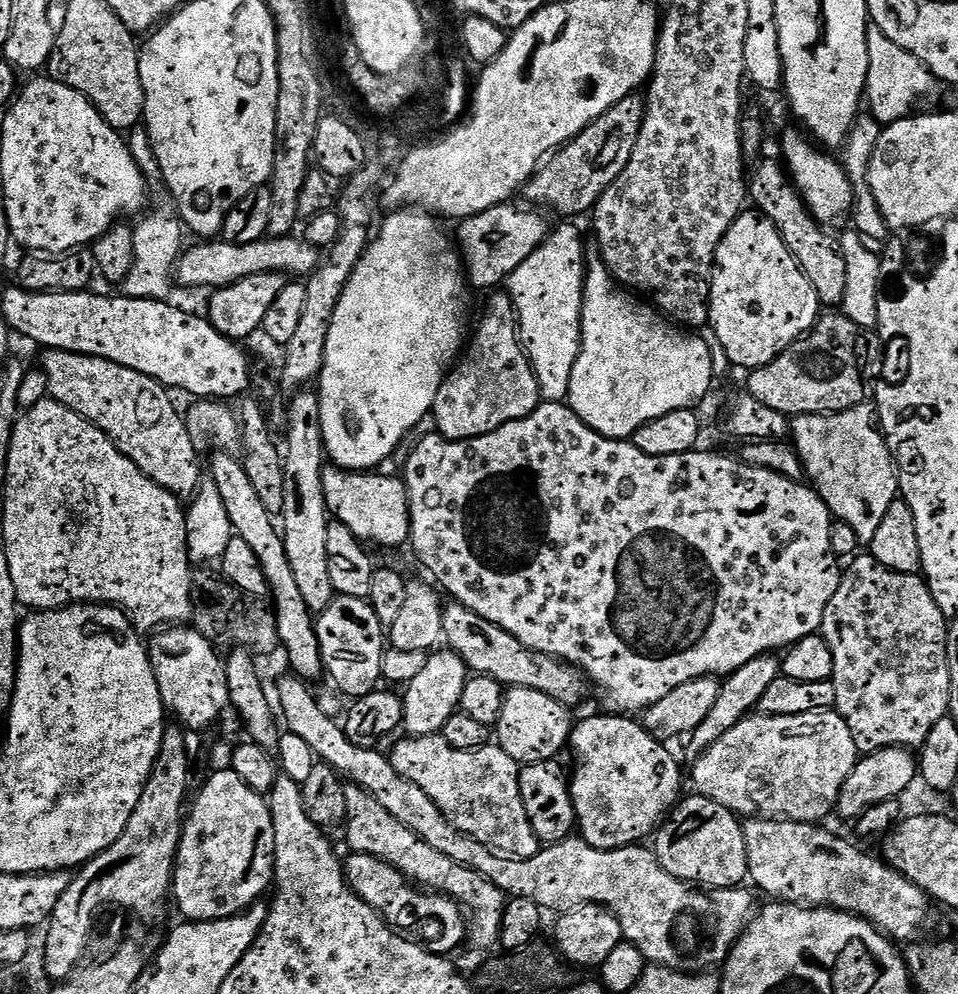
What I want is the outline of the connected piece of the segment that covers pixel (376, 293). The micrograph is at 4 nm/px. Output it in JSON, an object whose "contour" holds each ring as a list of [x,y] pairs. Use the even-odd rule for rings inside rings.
{"contour":[[[396,210],[392,217],[380,228],[380,233],[375,233],[374,239],[364,250],[364,258],[352,271],[348,279],[346,290],[338,302],[338,310],[334,310],[334,318],[330,326],[330,338],[326,338],[326,358],[324,369],[320,371],[318,390],[320,393],[320,409],[322,410],[322,434],[324,435],[324,451],[327,459],[340,469],[348,472],[367,473],[369,470],[379,469],[383,460],[388,460],[396,452],[396,447],[404,440],[404,435],[411,428],[416,428],[424,420],[424,415],[431,413],[436,406],[438,390],[444,385],[444,377],[457,363],[462,349],[466,344],[464,331],[468,328],[468,292],[466,272],[462,267],[462,256],[459,251],[448,241],[444,228],[435,215],[423,210]]]}

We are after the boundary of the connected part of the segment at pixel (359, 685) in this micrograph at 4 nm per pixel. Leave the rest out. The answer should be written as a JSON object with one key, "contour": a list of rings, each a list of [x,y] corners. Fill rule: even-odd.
{"contour":[[[337,595],[332,604],[324,612],[319,613],[316,620],[316,633],[320,643],[320,653],[324,662],[324,671],[337,684],[345,697],[359,698],[377,691],[384,675],[384,654],[386,651],[386,627],[379,620],[375,607],[368,600],[359,600],[349,596]]]}

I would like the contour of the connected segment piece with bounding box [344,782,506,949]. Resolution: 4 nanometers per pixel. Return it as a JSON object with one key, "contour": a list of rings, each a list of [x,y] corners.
{"contour":[[[348,782],[345,783],[344,789],[349,849],[352,852],[382,858],[390,862],[390,866],[397,868],[413,884],[425,890],[451,896],[470,913],[471,943],[476,943],[480,948],[495,949],[500,942],[506,915],[506,897],[501,888],[494,886],[494,882],[482,878],[482,874],[474,874],[474,870],[466,870],[466,866],[459,865],[458,862],[434,850],[433,846],[428,845],[418,834],[398,822],[398,819],[362,786]]]}

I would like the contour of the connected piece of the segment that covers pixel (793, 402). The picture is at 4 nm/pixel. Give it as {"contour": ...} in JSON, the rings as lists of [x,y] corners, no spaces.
{"contour":[[[843,314],[821,315],[812,331],[795,340],[774,362],[747,373],[747,395],[758,398],[762,406],[770,406],[770,410],[778,410],[790,418],[845,412],[865,403],[869,399],[870,390],[875,389],[878,384],[876,379],[880,376],[880,352],[871,348],[864,336],[867,336],[865,329]]]}

